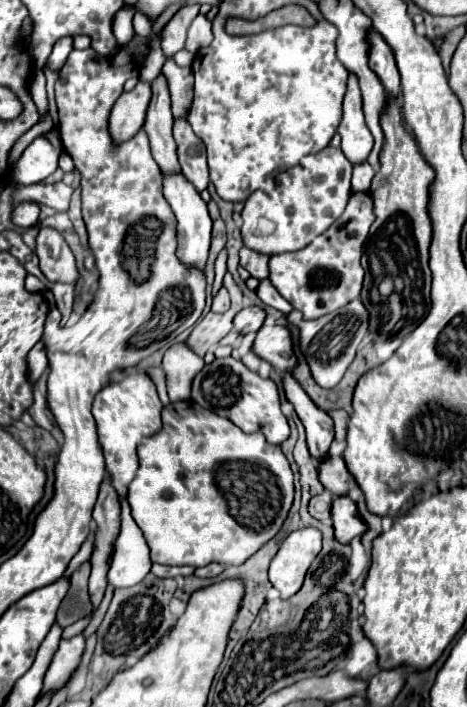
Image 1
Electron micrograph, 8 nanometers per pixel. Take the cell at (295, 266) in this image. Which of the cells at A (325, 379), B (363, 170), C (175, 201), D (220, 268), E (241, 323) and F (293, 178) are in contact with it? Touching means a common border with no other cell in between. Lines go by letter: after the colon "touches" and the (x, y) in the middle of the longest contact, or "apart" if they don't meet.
A: touches (326, 313)
B: touches (360, 191)
C: apart
D: apart
E: apart
F: touches (319, 234)

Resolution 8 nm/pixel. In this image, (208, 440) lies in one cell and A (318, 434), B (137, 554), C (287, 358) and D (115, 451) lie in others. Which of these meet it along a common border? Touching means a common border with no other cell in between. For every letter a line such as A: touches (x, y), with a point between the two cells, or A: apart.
A: apart
B: touches (139, 529)
C: apart
D: touches (139, 444)

